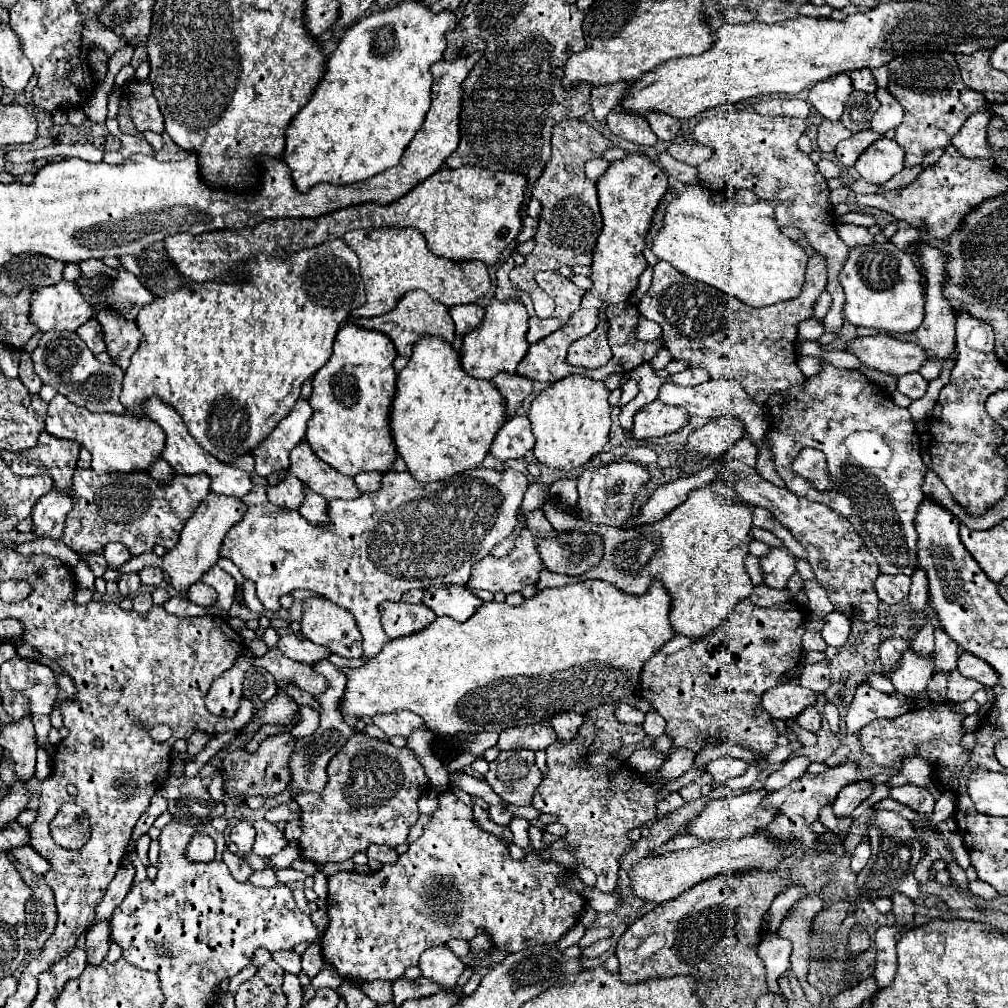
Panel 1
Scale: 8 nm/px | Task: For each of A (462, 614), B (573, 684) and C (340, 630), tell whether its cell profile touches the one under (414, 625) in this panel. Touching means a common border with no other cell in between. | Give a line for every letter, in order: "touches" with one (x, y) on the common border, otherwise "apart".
A: touches (429, 608)
B: touches (413, 632)
C: apart

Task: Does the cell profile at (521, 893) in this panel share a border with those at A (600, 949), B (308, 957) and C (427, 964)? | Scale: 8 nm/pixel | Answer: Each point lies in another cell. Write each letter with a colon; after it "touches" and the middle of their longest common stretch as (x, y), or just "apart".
A: apart
B: touches (321, 954)
C: touches (427, 948)

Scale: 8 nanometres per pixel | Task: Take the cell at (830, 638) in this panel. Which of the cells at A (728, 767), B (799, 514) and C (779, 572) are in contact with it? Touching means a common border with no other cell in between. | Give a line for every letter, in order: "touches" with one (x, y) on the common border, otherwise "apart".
A: apart
B: touches (844, 614)
C: apart

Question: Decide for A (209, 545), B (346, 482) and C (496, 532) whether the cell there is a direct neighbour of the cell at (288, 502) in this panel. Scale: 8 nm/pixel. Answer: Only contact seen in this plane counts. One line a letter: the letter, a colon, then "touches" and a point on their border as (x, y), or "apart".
A: apart
B: touches (295, 476)
C: touches (277, 505)

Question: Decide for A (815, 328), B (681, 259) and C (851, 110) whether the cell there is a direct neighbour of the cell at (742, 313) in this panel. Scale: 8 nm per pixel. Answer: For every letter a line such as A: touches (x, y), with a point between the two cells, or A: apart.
A: touches (800, 323)
B: touches (735, 296)
C: apart

